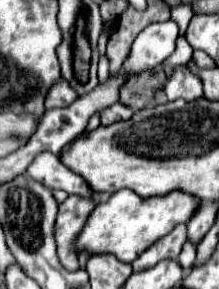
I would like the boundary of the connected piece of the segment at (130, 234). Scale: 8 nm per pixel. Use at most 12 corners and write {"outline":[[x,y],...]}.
{"outline":[[118,190],[94,208],[76,250],[134,262],[200,200]]}

